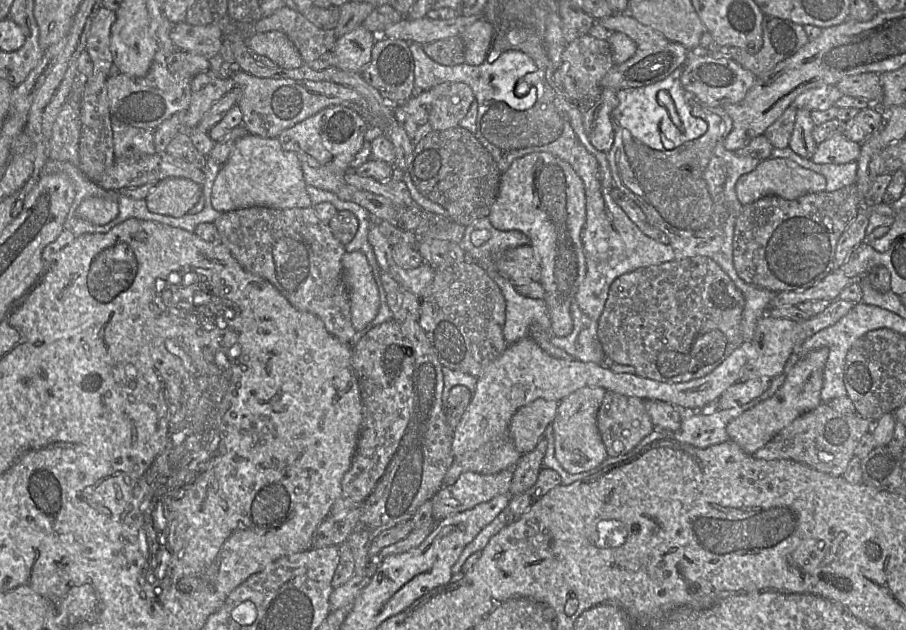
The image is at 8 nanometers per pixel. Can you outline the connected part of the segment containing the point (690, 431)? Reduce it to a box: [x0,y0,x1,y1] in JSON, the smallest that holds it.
[663,374,786,448]

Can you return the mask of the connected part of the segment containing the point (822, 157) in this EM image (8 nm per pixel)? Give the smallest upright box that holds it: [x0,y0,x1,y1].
[811,133,862,164]

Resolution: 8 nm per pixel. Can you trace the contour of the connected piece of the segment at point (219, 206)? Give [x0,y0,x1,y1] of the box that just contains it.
[211,133,313,213]

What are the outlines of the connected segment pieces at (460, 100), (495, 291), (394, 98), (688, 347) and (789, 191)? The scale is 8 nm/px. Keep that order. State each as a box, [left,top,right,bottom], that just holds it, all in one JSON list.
[[428,82,475,131],[418,262,508,378],[361,39,415,105],[598,256,745,383],[736,157,826,205]]

